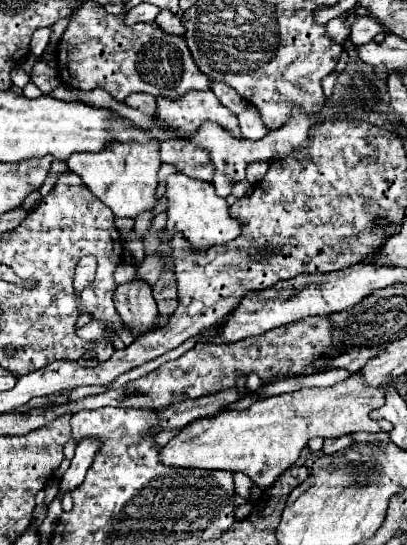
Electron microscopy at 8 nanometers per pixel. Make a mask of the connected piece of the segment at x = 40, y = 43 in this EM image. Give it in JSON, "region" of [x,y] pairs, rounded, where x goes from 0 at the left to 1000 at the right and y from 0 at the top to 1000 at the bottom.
{"region":[[[111,50],[111,53],[91,53],[91,57],[81,61],[76,94],[81,94],[91,105],[101,105],[101,97],[115,90],[115,79],[120,79],[120,61],[125,61],[125,53],[120,53],[120,50]]]}

